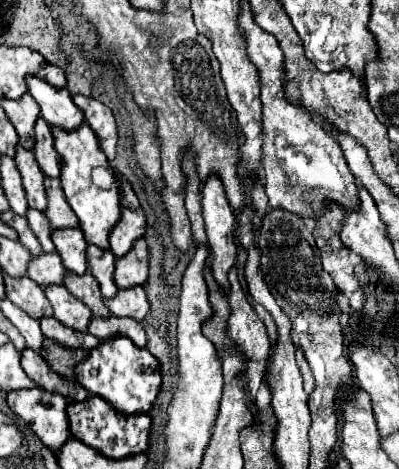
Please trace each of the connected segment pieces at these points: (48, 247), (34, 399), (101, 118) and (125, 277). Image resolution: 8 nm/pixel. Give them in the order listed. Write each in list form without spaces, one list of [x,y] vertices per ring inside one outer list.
[[[27,209],[25,217],[29,221],[29,227],[37,235],[37,239],[41,241],[43,251],[55,251],[55,245],[51,241],[51,227],[49,227],[49,221],[45,221],[45,215],[37,209]]]
[[[33,387],[9,391],[7,403],[15,415],[27,421],[29,429],[35,431],[49,449],[59,449],[71,437],[67,399],[63,395]]]
[[[75,95],[73,101],[77,103],[77,107],[83,109],[85,123],[95,131],[99,145],[105,151],[107,159],[113,161],[115,147],[117,147],[117,125],[115,125],[111,109],[105,107],[103,103],[99,103],[97,99],[91,99],[85,95]]]
[[[137,239],[133,247],[115,261],[115,275],[113,275],[115,285],[119,289],[143,285],[147,281],[147,271],[149,271],[147,259],[149,253],[147,253],[145,239]]]

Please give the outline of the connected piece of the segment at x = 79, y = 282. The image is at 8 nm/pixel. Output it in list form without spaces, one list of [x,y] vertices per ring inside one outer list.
[[[67,271],[63,277],[63,285],[91,309],[93,317],[109,317],[111,315],[103,303],[99,283],[97,283],[97,279],[93,279],[93,275],[89,271],[83,275],[75,275],[75,273]]]

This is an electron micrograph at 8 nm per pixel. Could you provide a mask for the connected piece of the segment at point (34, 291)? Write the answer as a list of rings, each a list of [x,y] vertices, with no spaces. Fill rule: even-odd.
[[[3,273],[3,281],[5,281],[7,297],[17,307],[21,307],[27,315],[31,315],[33,319],[43,319],[43,317],[53,315],[51,303],[45,297],[43,287],[33,283],[33,279],[29,279],[29,277],[11,277],[11,275]]]

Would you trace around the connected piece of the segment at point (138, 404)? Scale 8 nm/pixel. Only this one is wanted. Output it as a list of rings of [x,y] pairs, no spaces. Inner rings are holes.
[[[127,337],[105,339],[95,349],[91,349],[87,359],[83,359],[75,367],[75,379],[87,391],[103,397],[117,411],[125,411],[129,415],[147,413],[153,407],[153,401],[161,387],[161,371],[159,371],[157,359],[147,349],[139,349]]]

